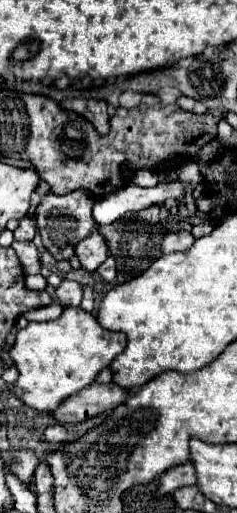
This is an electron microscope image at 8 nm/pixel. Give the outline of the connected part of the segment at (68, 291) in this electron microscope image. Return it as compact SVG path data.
M64 279L56 289L56 297L64 307L78 307L82 301L82 285L70 279Z

